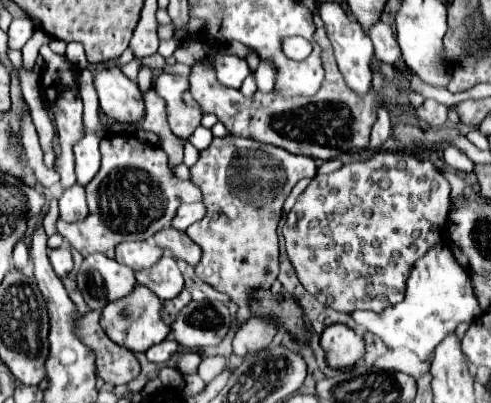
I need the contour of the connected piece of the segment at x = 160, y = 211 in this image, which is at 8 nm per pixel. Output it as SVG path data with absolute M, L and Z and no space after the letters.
M111 133L101 141L101 155L101 169L85 187L89 205L87 219L83 223L57 221L59 235L83 257L91 253L113 257L115 245L123 241L147 241L171 223L179 205L201 201L199 189L191 181L171 175L167 155L159 145L141 143L131 133Z

